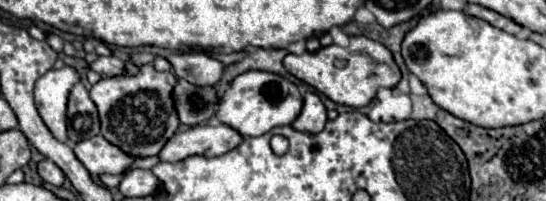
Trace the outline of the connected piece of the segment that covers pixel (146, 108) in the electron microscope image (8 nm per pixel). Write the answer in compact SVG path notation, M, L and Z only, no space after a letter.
M152 65L140 67L136 75L102 77L90 89L90 97L100 113L102 137L134 157L158 155L164 143L180 127L172 99L174 85L176 77L170 71L160 73Z

